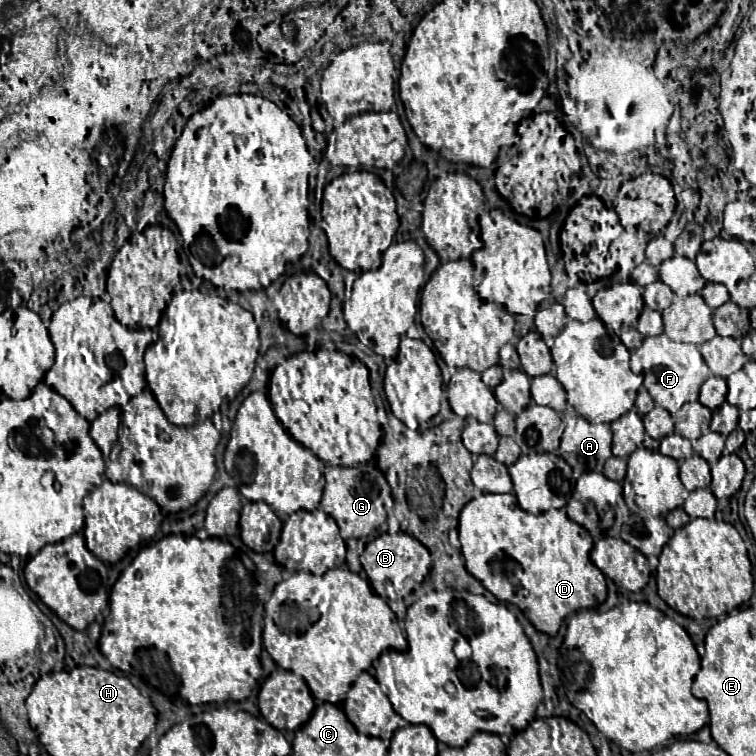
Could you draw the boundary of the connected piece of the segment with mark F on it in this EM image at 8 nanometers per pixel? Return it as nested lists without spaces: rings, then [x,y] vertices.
[[[665,335],[645,337],[641,347],[637,347],[631,353],[631,367],[633,371],[639,371],[643,375],[643,387],[653,397],[655,405],[665,407],[671,415],[677,413],[677,409],[689,401],[697,401],[697,393],[701,383],[711,375],[709,367],[695,343],[685,341],[673,341]]]

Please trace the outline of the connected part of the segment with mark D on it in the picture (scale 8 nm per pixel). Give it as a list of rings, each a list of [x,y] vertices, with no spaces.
[[[483,493],[471,499],[459,515],[459,545],[465,559],[465,569],[497,599],[515,603],[531,621],[531,625],[543,633],[555,633],[561,619],[573,611],[585,609],[595,603],[597,595],[605,591],[603,573],[591,563],[589,551],[593,539],[587,529],[567,517],[563,509],[549,509],[543,513],[527,513],[519,507],[517,497],[507,493]]]

